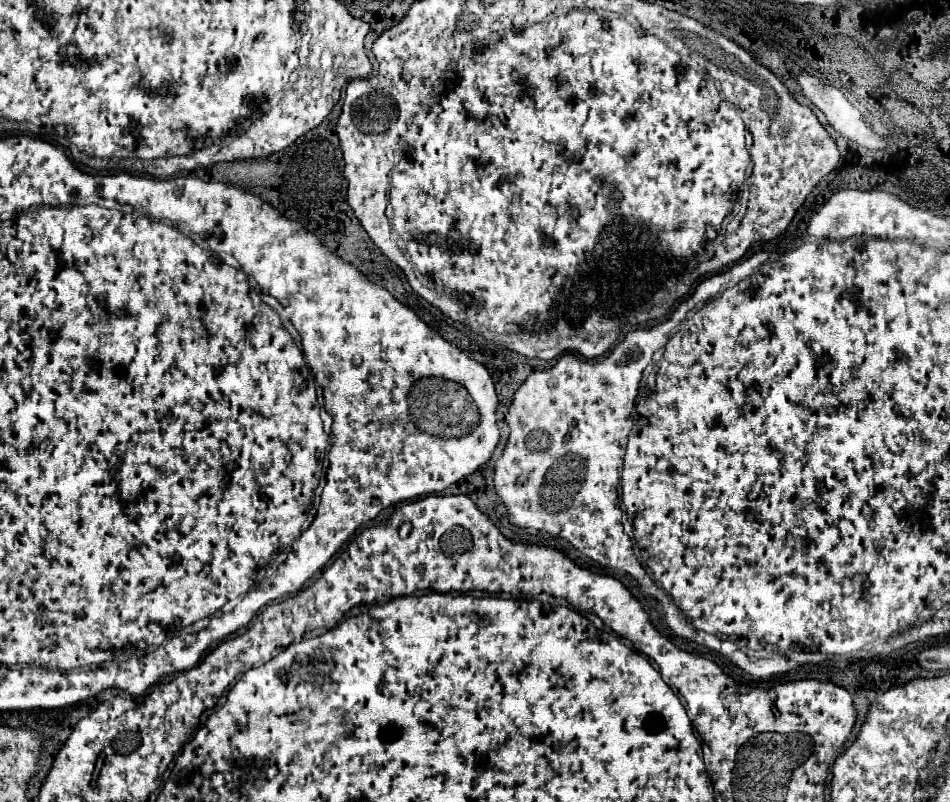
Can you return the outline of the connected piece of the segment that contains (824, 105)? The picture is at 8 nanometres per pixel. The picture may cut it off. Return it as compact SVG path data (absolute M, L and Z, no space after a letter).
M802 72L798 76L798 84L804 96L826 116L828 124L848 140L868 148L868 150L884 150L886 142L878 136L862 118L862 114L844 98L844 94L828 84L822 84L818 78Z

